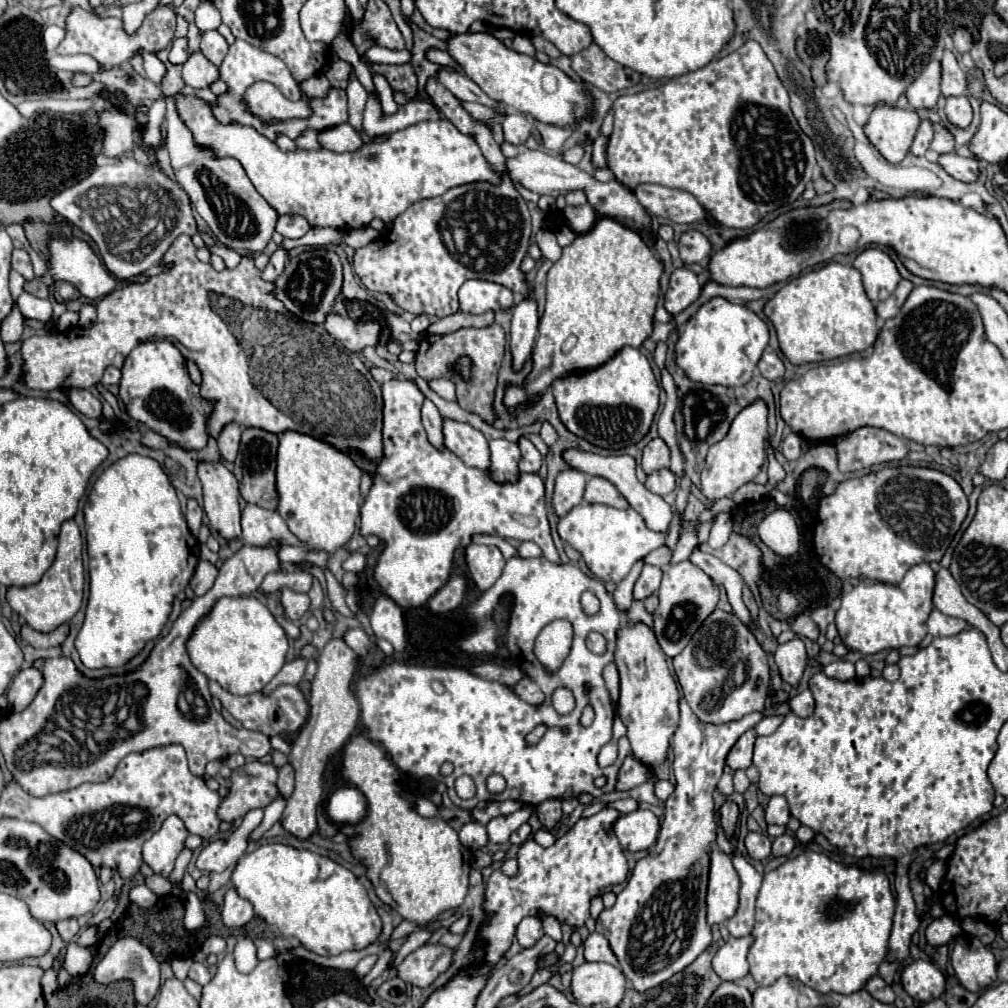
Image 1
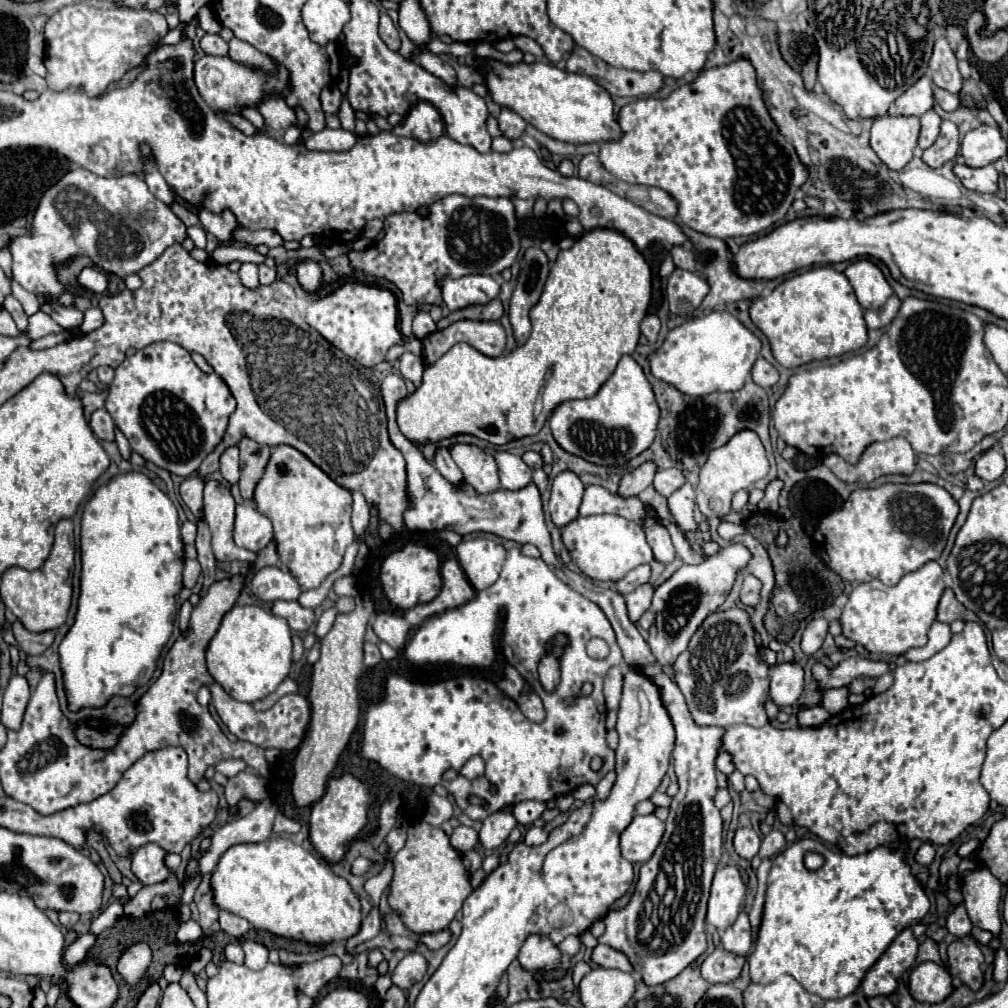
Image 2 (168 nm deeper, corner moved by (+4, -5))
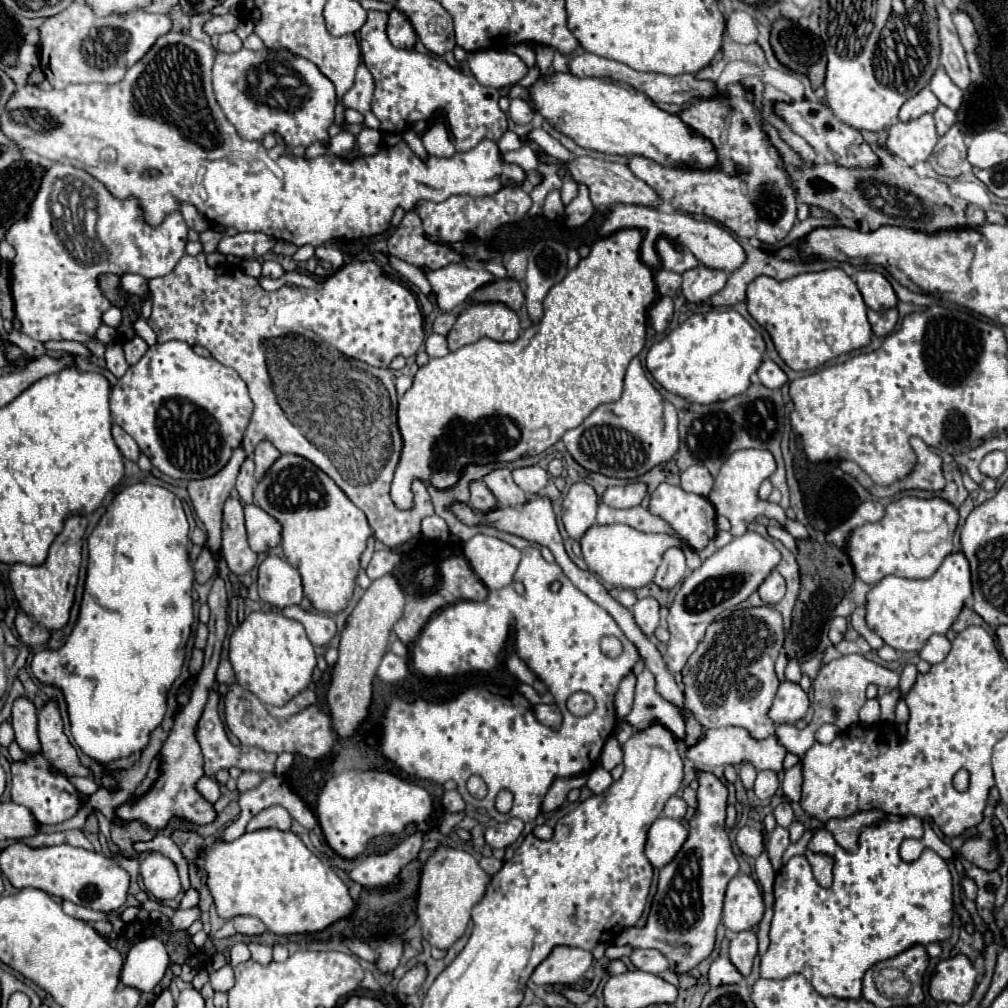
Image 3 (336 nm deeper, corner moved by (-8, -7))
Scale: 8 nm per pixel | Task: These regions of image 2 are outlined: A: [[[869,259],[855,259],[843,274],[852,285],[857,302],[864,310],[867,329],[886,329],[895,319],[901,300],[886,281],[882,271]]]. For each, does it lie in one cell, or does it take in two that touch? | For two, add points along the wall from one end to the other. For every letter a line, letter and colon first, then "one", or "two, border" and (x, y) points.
A: two, border (893, 294), (878, 308), (864, 310)

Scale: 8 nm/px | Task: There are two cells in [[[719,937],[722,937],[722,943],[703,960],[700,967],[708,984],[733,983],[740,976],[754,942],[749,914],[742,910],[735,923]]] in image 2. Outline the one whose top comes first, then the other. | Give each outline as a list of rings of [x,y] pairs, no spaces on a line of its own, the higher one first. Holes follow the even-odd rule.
[[[742,910],[735,923],[720,933],[719,937],[722,937],[722,943],[719,943],[721,948],[729,951],[729,953],[746,957],[754,942],[749,914]]]
[[[718,946],[703,960],[701,975],[708,984],[733,983],[740,976],[747,958]]]

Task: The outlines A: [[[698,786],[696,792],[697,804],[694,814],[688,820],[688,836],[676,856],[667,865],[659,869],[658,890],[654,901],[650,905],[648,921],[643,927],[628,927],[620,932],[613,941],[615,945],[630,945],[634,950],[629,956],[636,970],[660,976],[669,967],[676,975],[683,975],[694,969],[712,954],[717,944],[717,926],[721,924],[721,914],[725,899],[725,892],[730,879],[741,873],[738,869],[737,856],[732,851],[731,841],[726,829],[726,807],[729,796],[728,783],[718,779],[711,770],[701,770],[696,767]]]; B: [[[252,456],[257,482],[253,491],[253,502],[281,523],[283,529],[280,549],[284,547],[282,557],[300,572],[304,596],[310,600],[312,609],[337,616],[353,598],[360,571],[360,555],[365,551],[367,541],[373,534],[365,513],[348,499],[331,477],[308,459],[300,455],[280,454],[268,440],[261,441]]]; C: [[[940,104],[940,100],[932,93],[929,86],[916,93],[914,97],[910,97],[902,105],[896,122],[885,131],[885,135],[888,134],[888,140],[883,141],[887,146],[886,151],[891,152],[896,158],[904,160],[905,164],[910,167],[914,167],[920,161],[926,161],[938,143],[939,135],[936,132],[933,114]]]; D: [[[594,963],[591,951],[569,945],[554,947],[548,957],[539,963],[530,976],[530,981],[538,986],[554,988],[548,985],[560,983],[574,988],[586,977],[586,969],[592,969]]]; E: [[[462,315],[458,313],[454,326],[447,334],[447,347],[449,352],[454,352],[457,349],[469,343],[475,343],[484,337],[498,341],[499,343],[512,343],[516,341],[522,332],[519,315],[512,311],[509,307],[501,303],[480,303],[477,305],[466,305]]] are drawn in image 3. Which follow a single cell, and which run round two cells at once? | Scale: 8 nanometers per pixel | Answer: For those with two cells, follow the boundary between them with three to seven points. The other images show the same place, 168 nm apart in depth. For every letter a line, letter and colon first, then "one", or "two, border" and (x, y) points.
A: two, border (634, 948), (656, 948), (665, 956), (670, 966)
B: two, border (281, 454), (269, 469), (257, 482)
C: two, border (932, 114), (921, 114), (916, 118), (905, 121), (898, 119)
D: one
E: one

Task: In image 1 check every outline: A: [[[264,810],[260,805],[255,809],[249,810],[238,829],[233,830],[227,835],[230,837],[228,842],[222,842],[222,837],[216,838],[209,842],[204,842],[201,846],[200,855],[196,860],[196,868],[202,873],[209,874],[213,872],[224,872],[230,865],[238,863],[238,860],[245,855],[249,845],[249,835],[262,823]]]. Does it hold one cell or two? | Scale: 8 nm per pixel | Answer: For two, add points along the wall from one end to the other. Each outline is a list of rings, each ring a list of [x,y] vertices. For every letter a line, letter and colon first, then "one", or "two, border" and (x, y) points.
A: one

